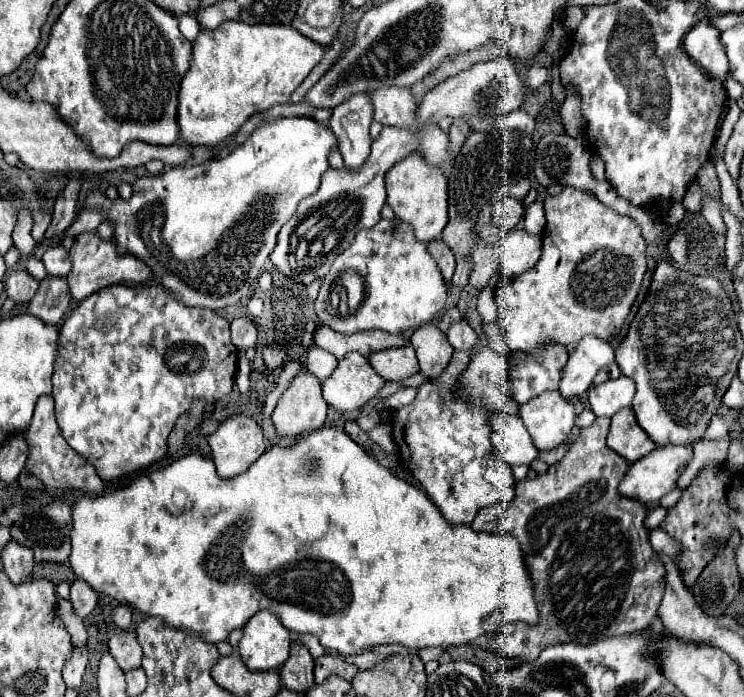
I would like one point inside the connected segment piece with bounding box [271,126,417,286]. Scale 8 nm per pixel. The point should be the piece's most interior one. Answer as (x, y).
(346, 202)

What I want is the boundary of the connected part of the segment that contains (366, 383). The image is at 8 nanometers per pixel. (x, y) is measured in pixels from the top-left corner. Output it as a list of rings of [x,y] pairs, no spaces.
[[[347,354],[339,360],[335,372],[323,382],[323,398],[339,412],[355,412],[361,410],[383,384],[385,380],[373,372],[365,356]]]

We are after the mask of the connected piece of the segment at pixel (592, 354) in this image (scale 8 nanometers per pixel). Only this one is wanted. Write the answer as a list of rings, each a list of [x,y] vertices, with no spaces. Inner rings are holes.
[[[585,336],[569,354],[561,380],[561,394],[565,398],[585,394],[591,388],[597,372],[613,364],[613,354],[615,348],[607,340]]]

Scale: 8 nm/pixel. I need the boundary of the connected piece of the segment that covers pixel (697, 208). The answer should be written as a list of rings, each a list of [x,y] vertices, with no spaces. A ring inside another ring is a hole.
[[[693,182],[693,186],[689,186],[689,190],[683,198],[683,206],[691,212],[701,212],[703,210],[705,200],[703,200],[703,190],[701,190],[699,182]]]

